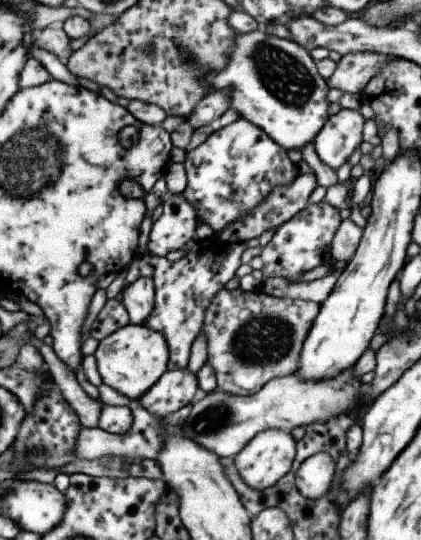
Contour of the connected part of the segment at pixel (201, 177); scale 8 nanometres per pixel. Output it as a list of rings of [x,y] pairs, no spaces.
[[[239,117],[209,134],[205,142],[193,150],[185,151],[182,166],[186,176],[182,196],[195,210],[196,219],[201,219],[200,224],[206,224],[215,234],[235,220],[243,220],[255,206],[263,204],[273,188],[291,186],[299,175],[296,164],[291,163],[283,148]]]

